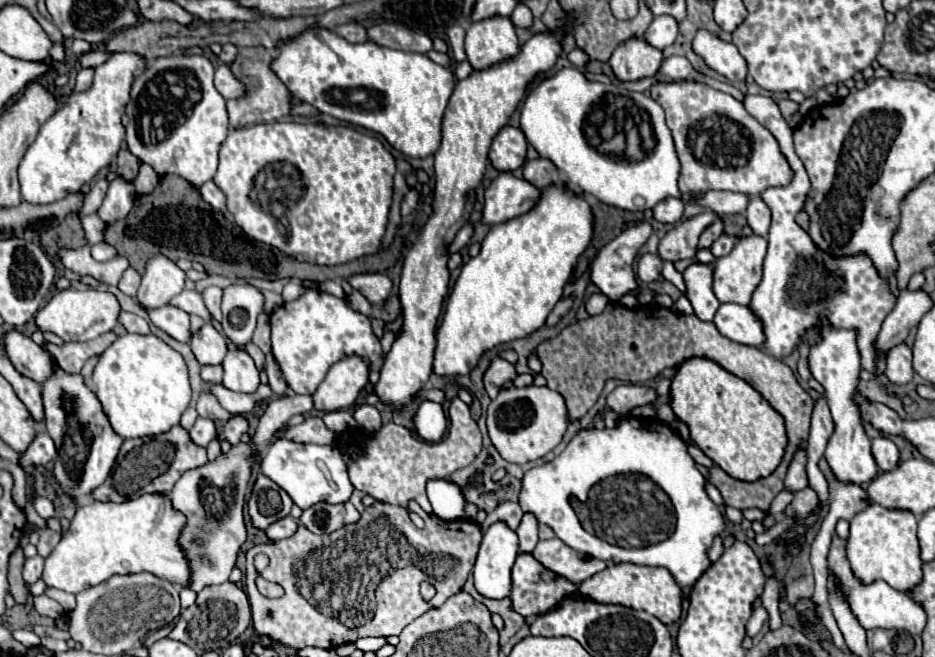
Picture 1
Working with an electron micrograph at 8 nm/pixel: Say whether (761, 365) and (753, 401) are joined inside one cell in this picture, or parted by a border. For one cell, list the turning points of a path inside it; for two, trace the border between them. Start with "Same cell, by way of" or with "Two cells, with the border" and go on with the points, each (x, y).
Two cells, with the border (721, 367), (726, 369), (728, 373), (732, 373), (732, 375), (736, 375), (736, 377), (740, 377), (740, 379), (752, 385), (784, 417), (785, 426)

